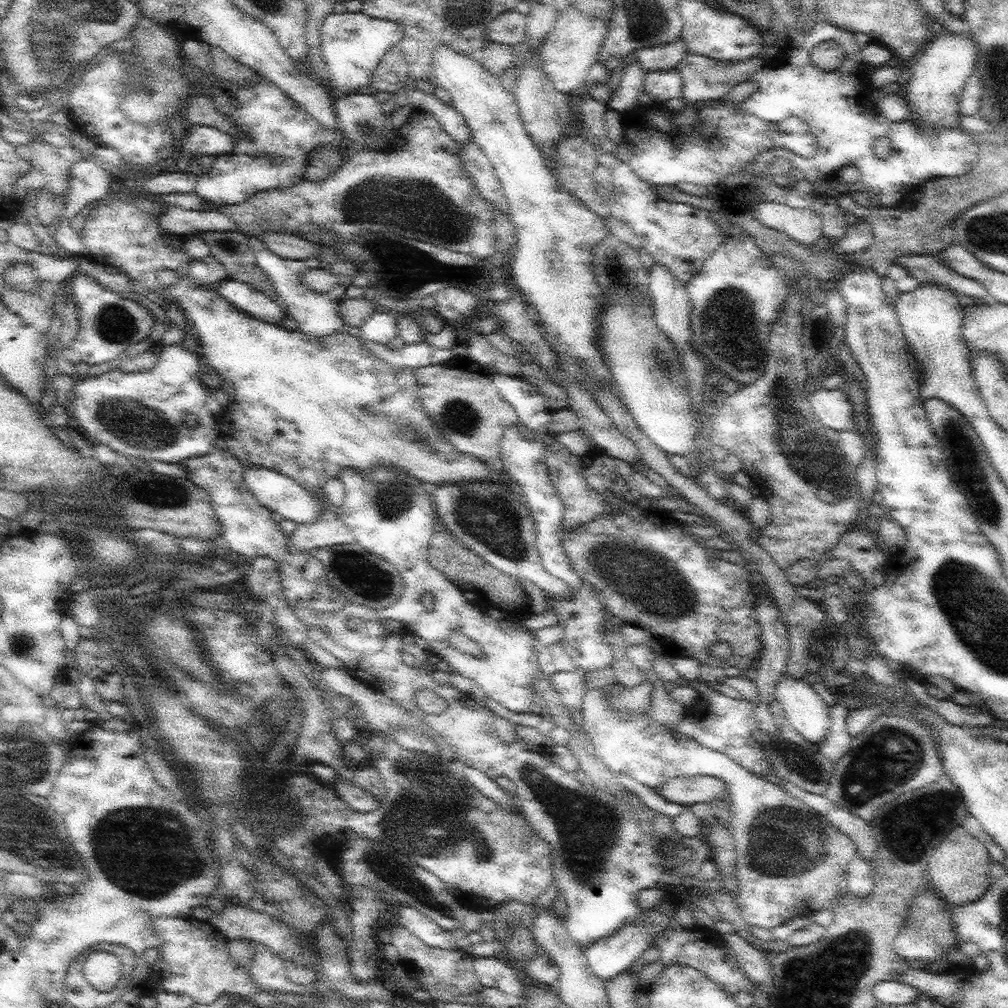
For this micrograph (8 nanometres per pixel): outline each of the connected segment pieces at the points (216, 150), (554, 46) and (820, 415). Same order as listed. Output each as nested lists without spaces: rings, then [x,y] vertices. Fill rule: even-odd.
[[[191,126],[188,138],[181,142],[178,152],[182,156],[206,156],[226,154],[235,148],[235,137],[213,126]]]
[[[567,5],[566,12],[559,14],[557,23],[539,46],[539,57],[542,69],[552,81],[556,90],[570,96],[570,92],[582,88],[592,66],[598,62],[604,39],[609,31],[610,18],[584,16],[574,6]]]
[[[822,389],[809,395],[810,406],[822,425],[846,431],[852,424],[853,403],[843,390]]]

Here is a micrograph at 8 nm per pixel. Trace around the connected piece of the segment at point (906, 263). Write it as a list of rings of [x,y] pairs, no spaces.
[[[920,253],[900,255],[894,263],[907,268],[920,284],[936,283],[948,287],[956,294],[964,294],[972,298],[982,299],[984,296],[989,296],[987,286],[984,286],[983,282],[958,274],[951,267],[943,264],[937,255]]]

